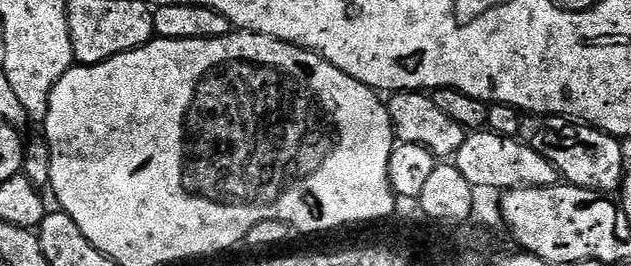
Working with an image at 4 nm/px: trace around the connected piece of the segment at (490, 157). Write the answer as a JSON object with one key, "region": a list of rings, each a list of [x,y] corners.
{"region":[[[482,128],[466,133],[463,144],[455,156],[455,164],[459,172],[478,191],[518,190],[520,186],[544,186],[558,185],[559,175],[553,165],[543,157],[532,145],[524,146],[524,141],[515,138],[505,138],[502,134],[491,132],[488,128]]]}

